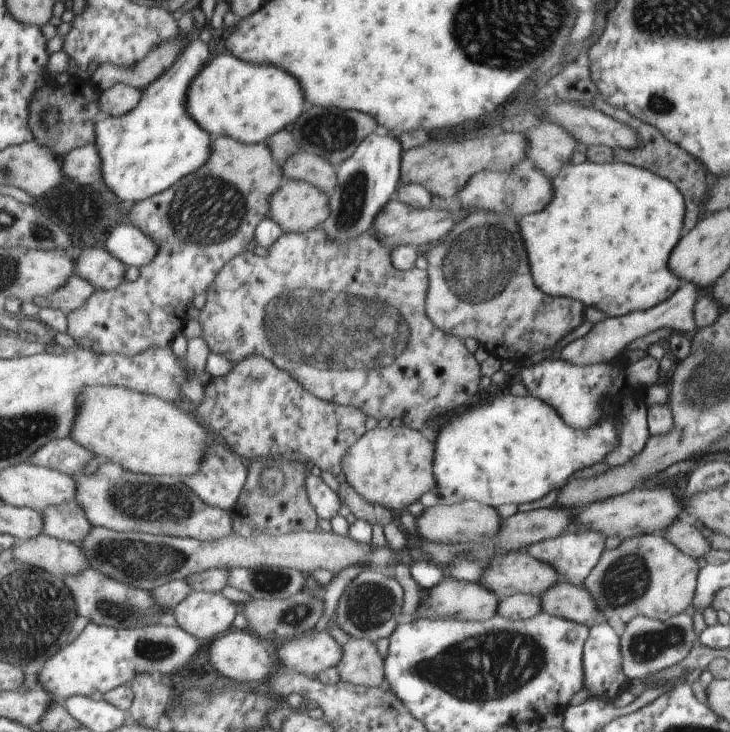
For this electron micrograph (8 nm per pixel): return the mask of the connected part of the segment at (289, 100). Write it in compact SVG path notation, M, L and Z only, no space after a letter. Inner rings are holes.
M220 54L208 62L190 84L186 110L194 118L194 122L214 139L229 136L238 142L256 144L265 142L266 138L274 136L276 132L288 129L304 112L304 106L307 106L307 102L304 100L302 86L286 70L269 64L248 64L238 60L233 54Z

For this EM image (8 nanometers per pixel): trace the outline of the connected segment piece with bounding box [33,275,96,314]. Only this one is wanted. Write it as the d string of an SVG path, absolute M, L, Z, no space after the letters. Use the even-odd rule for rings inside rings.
M73 275L68 278L68 282L62 288L58 288L56 292L52 292L52 294L43 298L34 298L33 303L40 308L46 306L67 314L84 306L95 291L96 288L90 282Z

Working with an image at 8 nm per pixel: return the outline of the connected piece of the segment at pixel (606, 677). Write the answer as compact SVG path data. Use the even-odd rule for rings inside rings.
M608 623L595 625L589 630L583 649L584 688L588 691L588 698L600 698L604 702L612 703L623 690L627 690L626 686L629 684L629 679L622 670L619 637Z

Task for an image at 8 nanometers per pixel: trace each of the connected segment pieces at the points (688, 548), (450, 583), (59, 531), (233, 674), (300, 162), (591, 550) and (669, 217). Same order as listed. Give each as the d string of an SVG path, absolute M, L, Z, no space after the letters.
M679 515L678 519L672 522L672 526L664 528L662 536L690 558L704 557L711 550L708 538L692 523L689 523L685 515Z
M446 576L433 589L430 589L424 602L419 602L416 612L412 615L414 620L418 618L456 618L456 620L470 620L470 622L482 622L492 618L498 610L498 596L490 592L488 588L480 586L478 582L466 582Z
M70 500L58 506L46 506L46 509L42 510L42 518L42 534L64 542L80 543L93 528L84 516L82 506Z
M231 628L222 638L216 638L209 647L208 660L214 669L222 676L244 684L263 684L269 674L269 666L276 664L275 658L268 653L268 641L256 634L251 634L247 628L234 631Z
M299 151L290 156L281 167L284 179L308 182L322 194L330 194L338 182L336 167L318 154Z
M584 529L584 532L570 530L556 538L549 538L536 544L530 544L524 551L530 553L532 558L544 562L546 566L550 564L558 572L558 578L560 580L564 580L568 584L572 584L572 586L583 586L588 574L598 564L605 548L606 538L600 532Z
M585 161L579 164L566 163L562 166L558 176L550 178L554 186L554 196L552 200L536 214L524 215L517 221L520 228L520 236L523 236L524 246L528 250L530 258L530 270L532 278L538 284L536 288L542 290L544 294L553 297L568 297L582 302L587 307L598 308L608 317L621 317L631 312L645 311L661 302L664 302L670 295L674 294L680 286L681 278L678 278L670 268L668 268L668 258L672 250L676 248L680 236L683 235L684 214L686 214L686 202L682 192L666 178L658 176L648 169L622 162L591 163Z

